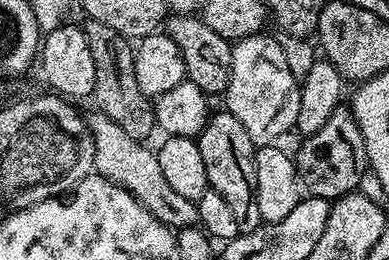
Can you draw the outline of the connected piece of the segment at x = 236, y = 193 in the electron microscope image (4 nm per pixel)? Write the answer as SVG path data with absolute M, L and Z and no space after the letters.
M227 109L210 114L205 128L196 136L199 153L203 153L203 166L207 169L207 181L211 190L219 193L235 216L238 232L253 231L261 226L259 201L255 201L255 144L247 129Z

